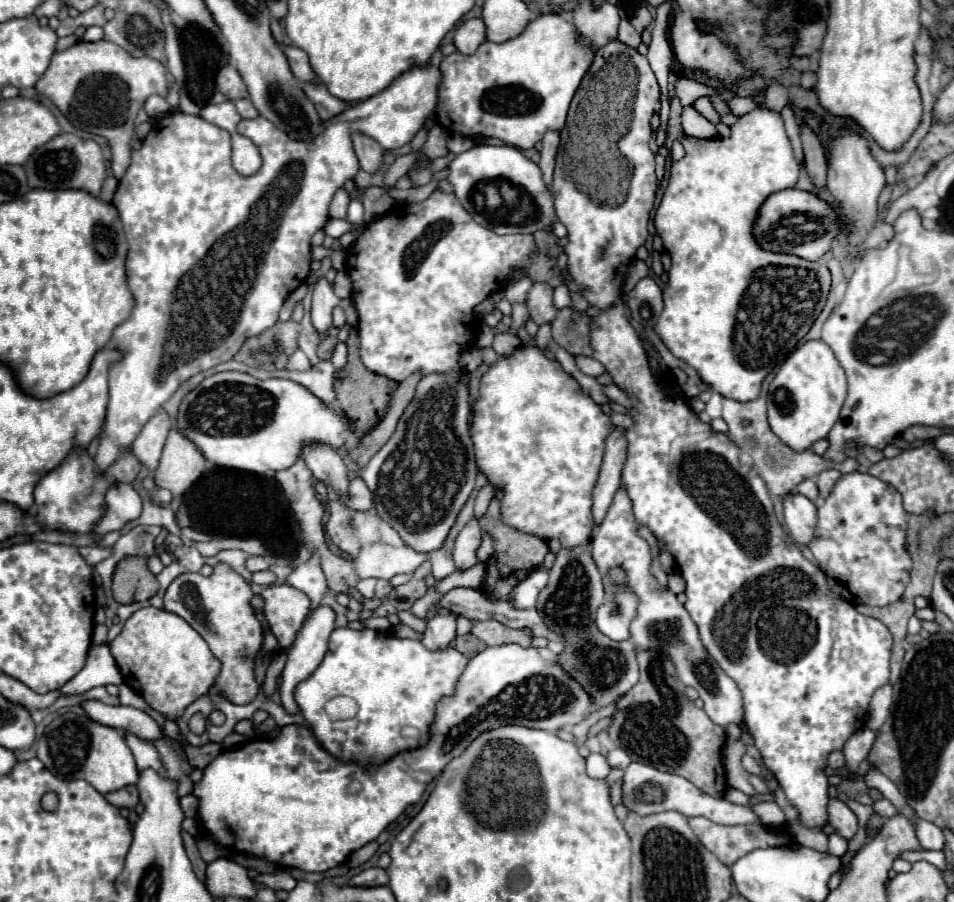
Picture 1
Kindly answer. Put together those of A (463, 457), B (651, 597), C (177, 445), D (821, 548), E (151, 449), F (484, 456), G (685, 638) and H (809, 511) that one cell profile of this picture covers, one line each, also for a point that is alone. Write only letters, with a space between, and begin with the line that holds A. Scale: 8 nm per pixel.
A
B G
C
D
E
F
H

